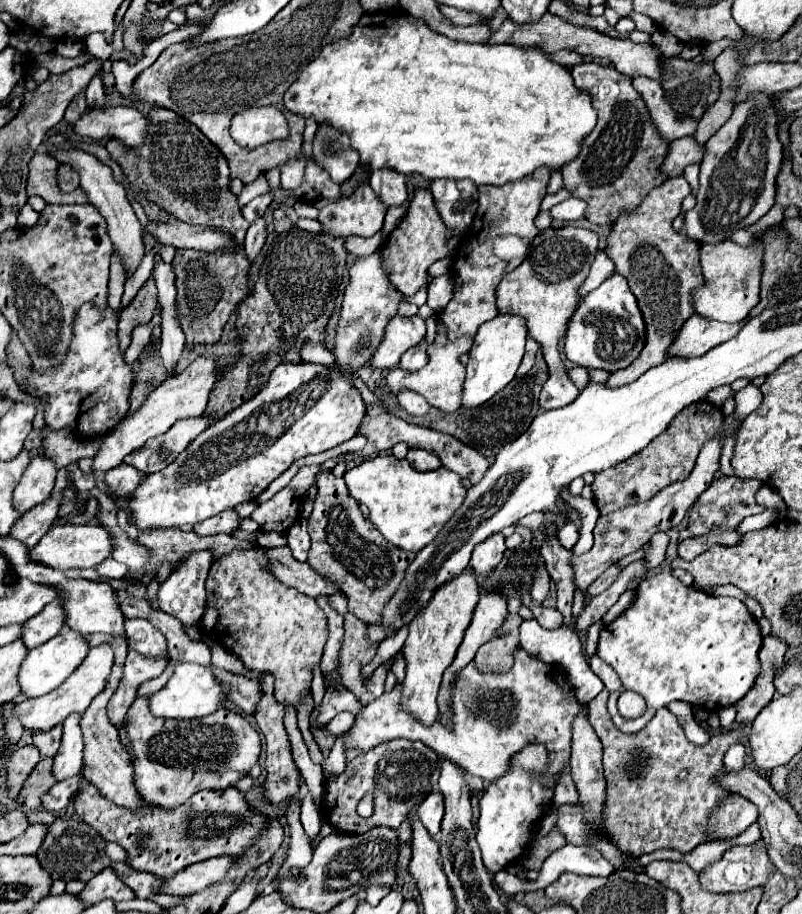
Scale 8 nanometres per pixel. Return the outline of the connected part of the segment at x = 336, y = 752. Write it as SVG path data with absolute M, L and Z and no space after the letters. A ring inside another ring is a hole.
M345 733L336 736L334 746L328 757L321 763L324 777L329 777L329 775L339 775L339 773L342 773L345 770L344 736Z

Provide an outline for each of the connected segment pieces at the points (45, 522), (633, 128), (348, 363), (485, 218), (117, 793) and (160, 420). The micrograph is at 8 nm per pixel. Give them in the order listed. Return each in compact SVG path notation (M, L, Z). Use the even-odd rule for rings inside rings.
M67 465L59 469L51 495L41 505L35 505L33 509L21 515L21 519L11 529L11 537L23 541L27 547L33 549L39 543L39 539L53 527L55 519L59 517L63 491L71 487L75 487L75 483L73 483L73 477L69 475L69 465Z
M595 61L575 65L571 73L575 85L591 93L593 105L599 111L599 121L591 135L587 135L587 141L583 141L579 157L561 169L563 183L573 197L587 201L589 207L585 217L589 221L611 225L621 213L635 211L651 189L667 181L667 175L659 167L667 157L671 141L663 139L655 129L643 97L631 85L631 77Z
M377 249L371 255L357 257L349 267L349 283L343 293L343 305L339 313L339 323L335 329L335 369L321 363L289 363L277 365L267 381L267 385L249 401L227 413L211 429L203 431L167 469L147 475L143 485L131 495L129 509L133 511L133 523L139 529L149 527L183 527L195 525L213 517L215 513L235 509L239 503L255 501L269 483L279 477L295 459L321 453L331 447L337 447L343 441L349 441L357 435L357 429L365 417L365 403L361 393L353 387L353 375L365 367L377 347L383 341L389 321L397 315L403 301L403 293L397 291L385 271L383 251Z
M537 169L531 177L523 177L523 181L511 181L503 187L479 187L479 209L473 221L473 229L463 235L461 247L453 259L453 299L443 309L443 313L437 315L437 337L435 343L427 349L429 363L419 373L403 373L403 369L389 371L389 375L385 377L385 387L393 395L409 389L423 395L435 409L455 411L461 407L465 375L459 357L461 353L469 353L479 325L499 315L495 297L497 285L509 271L513 271L521 263L519 259L499 259L493 253L493 241L501 235L519 235L531 241L539 233L539 229L533 225L533 219L537 217L541 199L545 197L549 173L551 171L547 169Z
M87 635L87 641L91 641L93 647L101 645L101 643L115 645L115 665L113 665L113 673L107 681L107 689L103 689L103 693L99 697L95 697L95 701L89 705L89 709L81 717L81 729L83 729L83 739L85 739L85 751L83 751L85 753L85 757L83 757L85 777L103 793L103 797L113 801L115 805L137 811L143 805L147 807L149 803L135 789L135 783L133 783L135 769L133 769L133 763L131 763L129 749L119 741L119 731L109 723L109 719L105 715L105 707L107 707L111 695L115 693L121 677L123 677L123 663L125 663L125 657L127 657L127 643L125 643L123 637L103 637L103 635Z
M197 357L195 361L189 363L189 367L185 367L183 371L177 371L175 375L171 375L161 387L157 387L147 401L127 419L123 419L115 431L103 441L99 453L93 457L93 469L95 471L109 471L117 465L123 463L123 457L127 453L131 453L133 449L139 449L141 445L145 445L147 439L165 433L177 419L183 417L197 417L205 411L207 401L209 401L209 393L213 391L213 385L219 381L221 373L215 369L215 361L207 359L207 357Z

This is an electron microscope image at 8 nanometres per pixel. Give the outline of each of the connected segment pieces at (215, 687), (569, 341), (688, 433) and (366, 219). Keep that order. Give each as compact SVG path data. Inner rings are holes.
M177 663L175 673L167 681L167 685L161 691L153 693L153 697L149 699L149 707L151 707L151 713L155 713L157 717L197 719L225 707L227 699L229 697L227 697L225 685L213 675L209 667L195 665L195 663Z
M615 273L613 277L603 281L603 285L599 285L595 291L591 291L575 311L575 317L571 319L565 337L565 355L575 365L605 369L613 373L631 365L631 361L643 349L643 341L645 325L637 301L627 287L627 279ZM589 315L593 315L595 319L589 321Z
M699 401L683 409L683 413L679 413L679 417L675 417L675 421L671 423L671 429L667 429L667 433L661 433L655 441L651 441L651 445L647 445L643 453L637 453L635 457L629 457L627 461L595 475L591 489L595 493L595 503L599 507L599 513L609 515L623 507L645 503L667 485L689 477L701 447L707 441L715 439L721 433L721 427L723 427L723 413L719 407L711 405L709 401Z
M361 183L351 197L325 205L319 213L319 223L323 231L335 237L371 237L381 229L385 211L379 195L367 183Z

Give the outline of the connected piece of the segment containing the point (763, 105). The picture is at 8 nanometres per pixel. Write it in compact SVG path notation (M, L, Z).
M749 93L749 97L733 107L733 115L727 123L705 143L707 153L701 161L701 175L699 175L699 191L697 191L697 205L685 213L685 233L693 241L723 241L731 231L745 229L757 223L775 203L775 179L781 169L783 145L777 137L777 115L775 103L769 93Z

